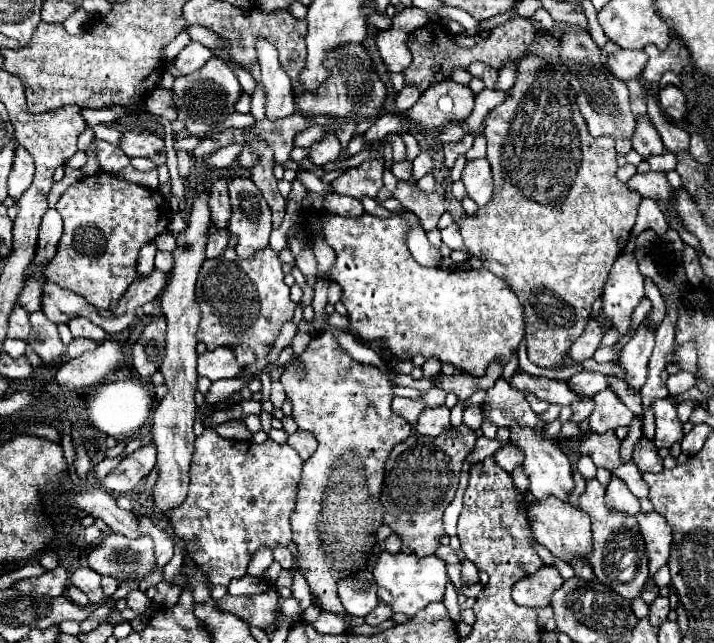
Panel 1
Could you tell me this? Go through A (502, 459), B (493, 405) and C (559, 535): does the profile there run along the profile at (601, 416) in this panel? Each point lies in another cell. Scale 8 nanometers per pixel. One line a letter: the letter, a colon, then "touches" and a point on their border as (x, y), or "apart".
A: apart
B: apart
C: apart

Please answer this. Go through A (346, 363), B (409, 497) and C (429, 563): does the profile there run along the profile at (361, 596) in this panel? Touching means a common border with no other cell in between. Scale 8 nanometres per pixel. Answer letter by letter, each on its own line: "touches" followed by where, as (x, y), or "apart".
A: touches (336, 587)
B: apart
C: touches (375, 583)

